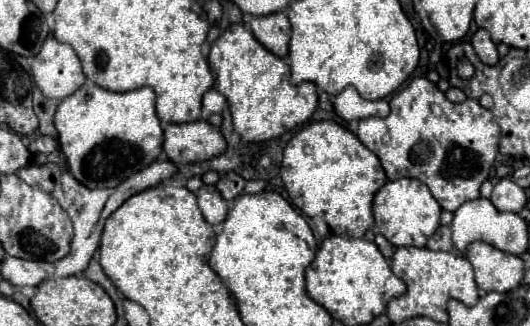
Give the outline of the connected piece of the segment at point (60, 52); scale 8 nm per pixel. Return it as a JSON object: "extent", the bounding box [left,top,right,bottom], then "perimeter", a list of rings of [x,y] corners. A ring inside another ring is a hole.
{"extent":[33,36,85,98],"perimeter":[[[49,36],[41,52],[33,58],[33,80],[47,98],[65,98],[73,94],[83,82],[85,74],[75,50],[69,44]]]}

